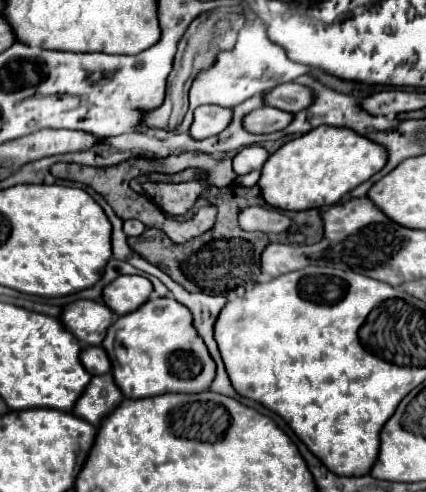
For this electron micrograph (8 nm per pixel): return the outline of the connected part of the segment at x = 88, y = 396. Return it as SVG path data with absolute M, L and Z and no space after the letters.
M113 374L93 376L81 398L77 400L73 414L87 420L93 426L99 426L105 416L109 416L123 402L123 394L113 382Z

